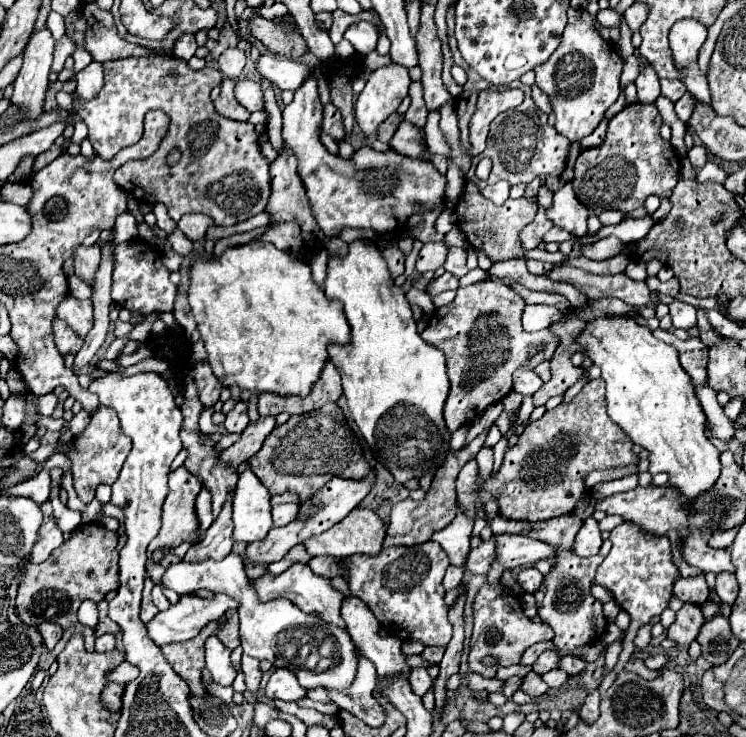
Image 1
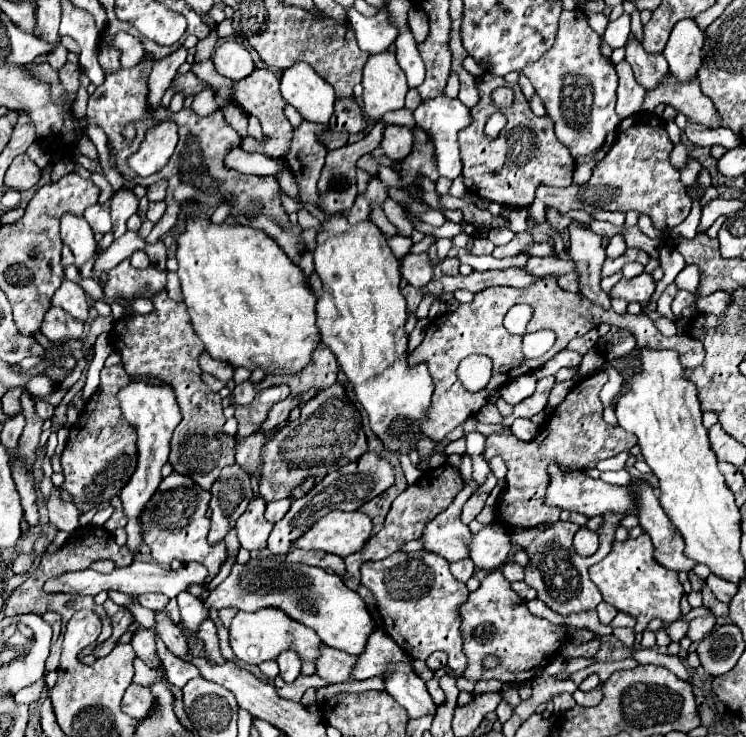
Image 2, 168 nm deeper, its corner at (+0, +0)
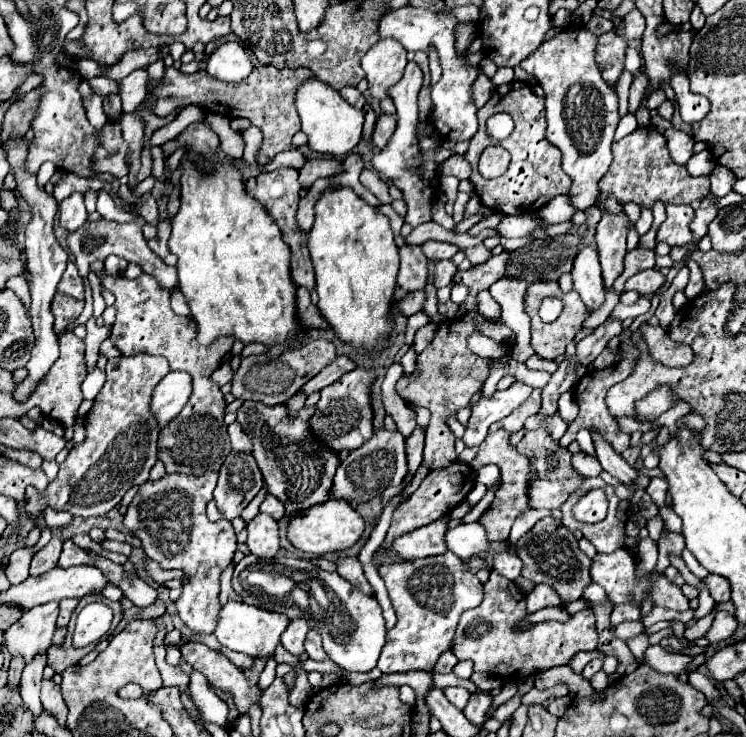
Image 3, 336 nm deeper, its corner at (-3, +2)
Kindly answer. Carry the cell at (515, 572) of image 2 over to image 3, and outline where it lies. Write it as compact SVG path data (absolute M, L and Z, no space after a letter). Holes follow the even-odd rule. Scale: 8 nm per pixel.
M501 550L493 556L493 566L491 568L495 572L499 572L501 576L505 576L507 580L517 580L521 576L521 560L507 550Z

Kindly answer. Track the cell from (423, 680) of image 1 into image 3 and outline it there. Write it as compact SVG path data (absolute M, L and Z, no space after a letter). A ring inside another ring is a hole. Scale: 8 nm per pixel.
M445 688L445 696L459 710L463 710L465 704L467 704L467 700L469 700L469 692L465 688Z

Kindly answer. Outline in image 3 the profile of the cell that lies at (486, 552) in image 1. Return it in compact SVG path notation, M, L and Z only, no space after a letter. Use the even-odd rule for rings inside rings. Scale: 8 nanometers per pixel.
M449 516L429 526L421 526L409 534L403 534L389 548L379 548L375 552L375 558L385 558L387 554L393 554L395 562L409 562L417 558L445 554L447 552L447 546L445 546L447 522L449 522Z

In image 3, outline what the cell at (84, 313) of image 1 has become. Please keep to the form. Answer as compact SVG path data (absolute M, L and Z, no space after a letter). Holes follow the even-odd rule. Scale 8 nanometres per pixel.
M69 260L67 270L65 270L65 274L63 274L63 278L61 278L57 290L59 290L61 294L73 296L73 298L77 298L77 300L83 300L85 288L83 288L83 280L81 280L81 276L79 276L79 272L77 272L75 262Z

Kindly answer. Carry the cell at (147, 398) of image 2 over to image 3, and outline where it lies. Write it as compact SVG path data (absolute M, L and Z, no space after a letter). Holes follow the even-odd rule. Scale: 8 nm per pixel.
M169 372L155 388L151 408L159 426L167 426L191 396L191 376L187 372Z

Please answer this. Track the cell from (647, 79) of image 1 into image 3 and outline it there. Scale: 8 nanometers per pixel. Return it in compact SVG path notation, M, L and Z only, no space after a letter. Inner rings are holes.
M637 8L631 10L631 12L623 18L623 22L625 22L625 32L623 32L623 34L625 34L629 40L641 38L641 34L643 34L643 30L645 30L645 18L641 16L641 12L637 12Z

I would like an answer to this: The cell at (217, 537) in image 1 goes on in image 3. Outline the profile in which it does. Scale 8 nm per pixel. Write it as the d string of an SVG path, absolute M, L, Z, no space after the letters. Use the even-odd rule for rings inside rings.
M231 452L221 470L215 486L215 502L227 520L233 520L263 488L261 470L253 454Z

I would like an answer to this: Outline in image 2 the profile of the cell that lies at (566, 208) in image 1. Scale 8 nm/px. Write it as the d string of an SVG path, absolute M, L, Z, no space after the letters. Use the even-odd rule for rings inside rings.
M572 220L570 232L570 256L576 262L576 272L580 274L580 292L590 302L610 308L608 294L600 288L600 268L606 260L606 252L600 246L602 238L586 228L582 222Z

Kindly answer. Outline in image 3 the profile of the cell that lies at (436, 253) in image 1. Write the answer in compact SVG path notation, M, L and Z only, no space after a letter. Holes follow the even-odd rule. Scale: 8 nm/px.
M401 246L399 248L401 264L397 274L397 286L405 292L423 290L427 286L427 258L421 252L421 246Z

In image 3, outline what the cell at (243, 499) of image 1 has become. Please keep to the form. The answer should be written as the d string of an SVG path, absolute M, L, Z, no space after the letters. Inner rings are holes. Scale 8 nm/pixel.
M259 514L255 520L251 520L247 530L249 530L247 546L249 546L251 554L255 554L259 558L273 558L277 554L279 530L277 530L277 522L271 516Z

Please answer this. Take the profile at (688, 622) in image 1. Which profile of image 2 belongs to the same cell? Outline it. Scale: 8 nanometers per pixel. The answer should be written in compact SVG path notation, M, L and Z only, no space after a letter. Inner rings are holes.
M704 616L704 618L694 618L688 622L688 632L686 636L692 640L692 642L698 642L702 640L704 636L708 636L712 632L716 624L716 618L714 616Z

